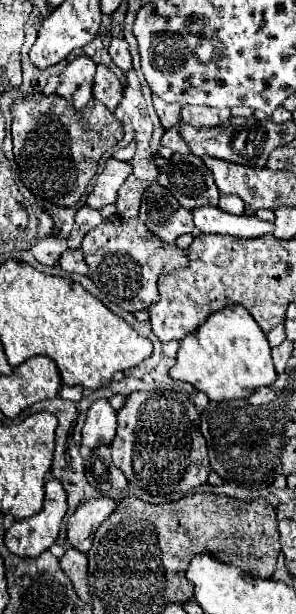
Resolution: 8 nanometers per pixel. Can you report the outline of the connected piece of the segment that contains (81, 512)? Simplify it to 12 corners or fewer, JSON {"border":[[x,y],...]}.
{"border":[[108,496],[82,502],[66,540],[88,552],[96,528],[114,512]]}

